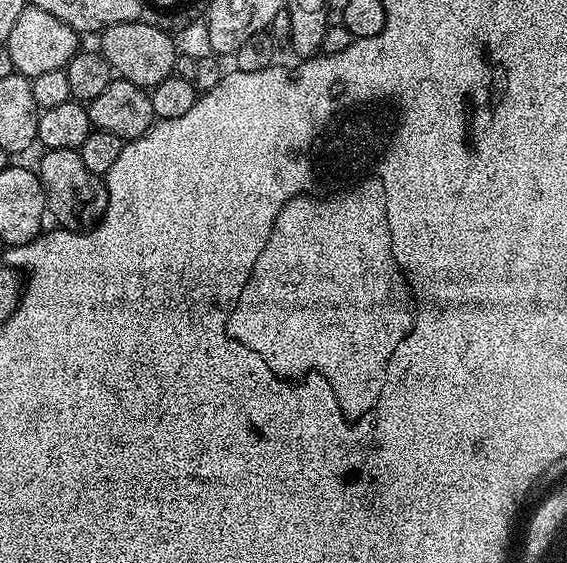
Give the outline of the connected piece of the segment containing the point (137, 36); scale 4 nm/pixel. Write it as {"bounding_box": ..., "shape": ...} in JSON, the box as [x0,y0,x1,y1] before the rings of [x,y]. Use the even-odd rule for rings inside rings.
{"bounding_box":[99,19,179,90],"shape":[[[144,19],[119,22],[104,29],[99,39],[101,39],[99,45],[101,55],[120,79],[151,90],[159,82],[163,82],[163,78],[174,75],[176,68],[173,67],[176,66],[177,60],[179,61],[174,37],[168,32],[159,30],[159,26],[151,22],[146,22]]]}

